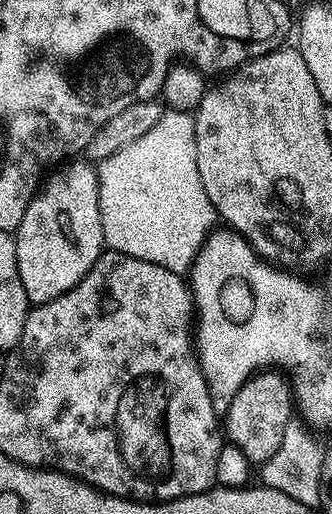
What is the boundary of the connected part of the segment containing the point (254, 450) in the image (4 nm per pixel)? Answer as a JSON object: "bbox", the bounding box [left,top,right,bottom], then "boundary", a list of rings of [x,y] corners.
{"bbox":[222,369,294,465],"boundary":[[[261,369],[234,393],[229,413],[222,419],[227,440],[245,454],[252,465],[263,465],[274,456],[285,436],[286,427],[294,419],[292,384],[276,369]]]}

